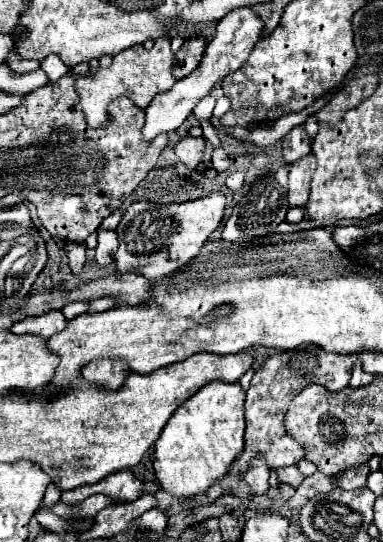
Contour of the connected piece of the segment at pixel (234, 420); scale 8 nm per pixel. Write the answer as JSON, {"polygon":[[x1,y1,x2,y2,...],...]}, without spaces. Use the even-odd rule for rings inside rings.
{"polygon":[[212,381,174,411,154,445,154,471,166,493,190,497,226,475,232,461,244,451,244,397,240,383]]}

